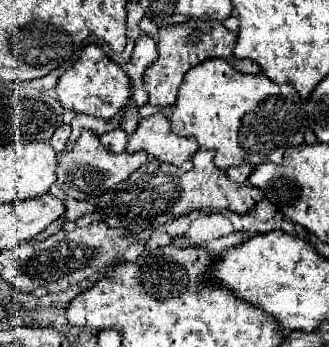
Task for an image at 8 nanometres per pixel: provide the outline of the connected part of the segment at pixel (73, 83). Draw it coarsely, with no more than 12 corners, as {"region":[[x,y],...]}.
{"region":[[88,45],[58,79],[64,109],[112,119],[130,79]]}

